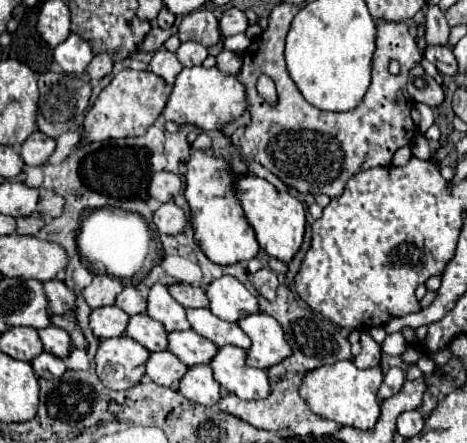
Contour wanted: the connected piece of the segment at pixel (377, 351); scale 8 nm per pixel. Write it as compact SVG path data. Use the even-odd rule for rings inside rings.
M362 331L362 333L360 333L360 345L362 345L362 351L354 357L354 365L356 365L358 369L368 369L368 367L380 365L382 349L380 349L380 345L370 337L368 331Z

